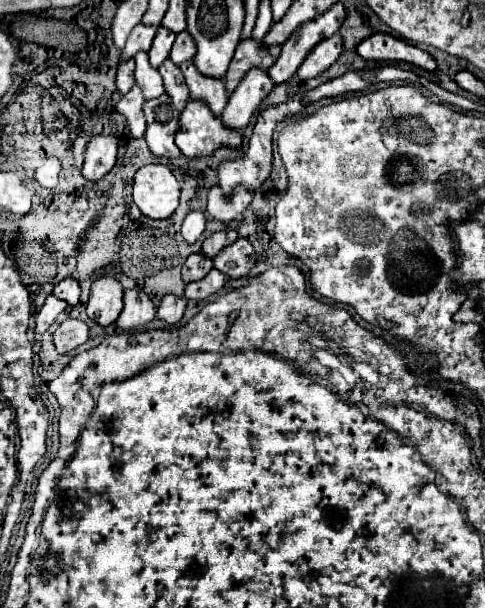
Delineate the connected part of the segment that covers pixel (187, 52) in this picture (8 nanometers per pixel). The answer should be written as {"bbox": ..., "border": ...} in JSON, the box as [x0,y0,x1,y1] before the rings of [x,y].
{"bbox":[171,31,195,65],"border":[[[189,31],[177,33],[177,39],[175,39],[173,49],[171,49],[171,61],[175,65],[181,65],[183,61],[189,61],[193,57],[195,57],[195,41],[193,41],[193,37],[189,35]]]}

